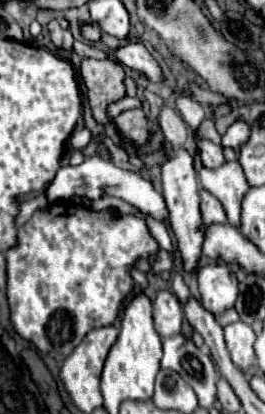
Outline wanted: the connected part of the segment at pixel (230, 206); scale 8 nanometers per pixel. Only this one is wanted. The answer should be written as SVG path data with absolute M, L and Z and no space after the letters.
M233 161L225 163L225 167L217 167L217 171L209 171L203 167L199 171L199 183L221 201L223 209L227 211L227 223L239 227L241 203L245 193L249 191L241 165Z

